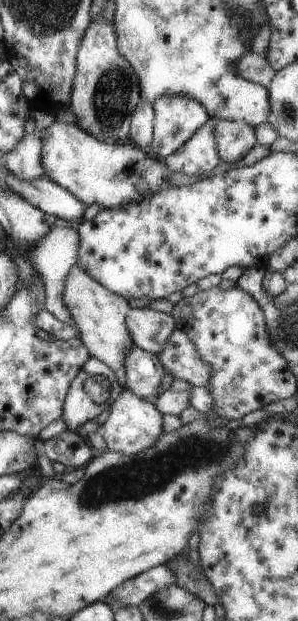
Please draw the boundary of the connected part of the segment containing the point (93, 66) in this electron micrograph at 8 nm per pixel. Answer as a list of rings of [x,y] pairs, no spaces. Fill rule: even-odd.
[[[92,22],[84,30],[75,57],[75,72],[72,78],[70,100],[67,108],[76,118],[75,124],[88,135],[106,144],[116,144],[129,135],[130,119],[136,104],[141,99],[139,81],[131,65],[117,50],[117,37],[114,33],[113,22]]]

